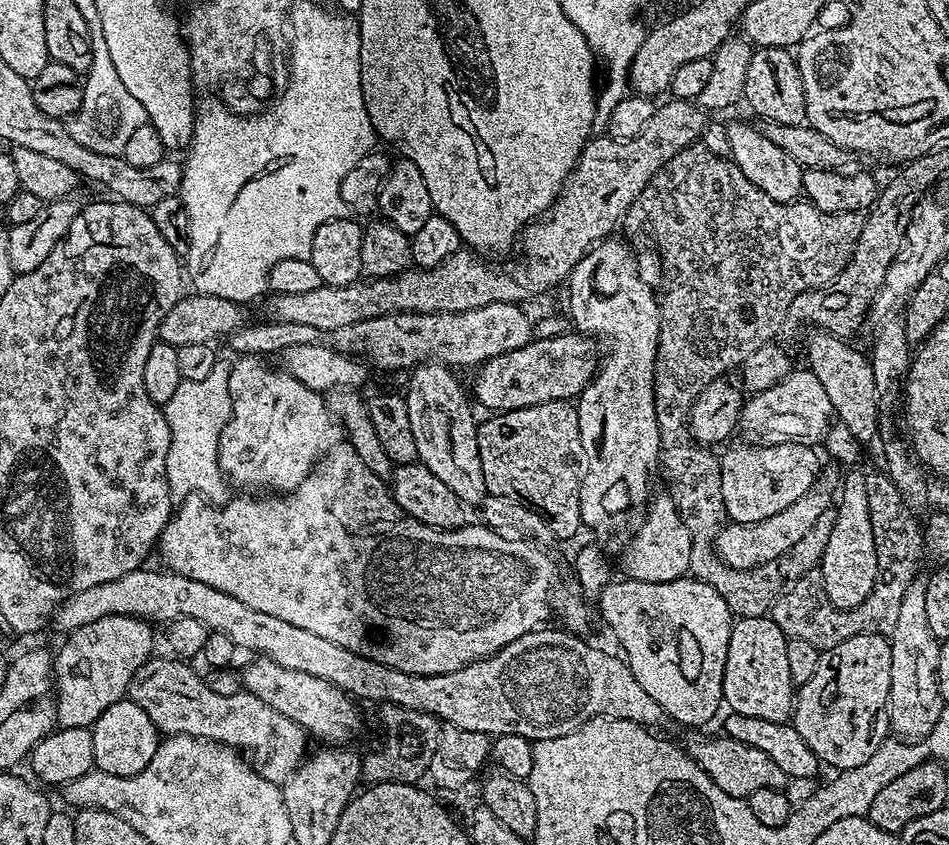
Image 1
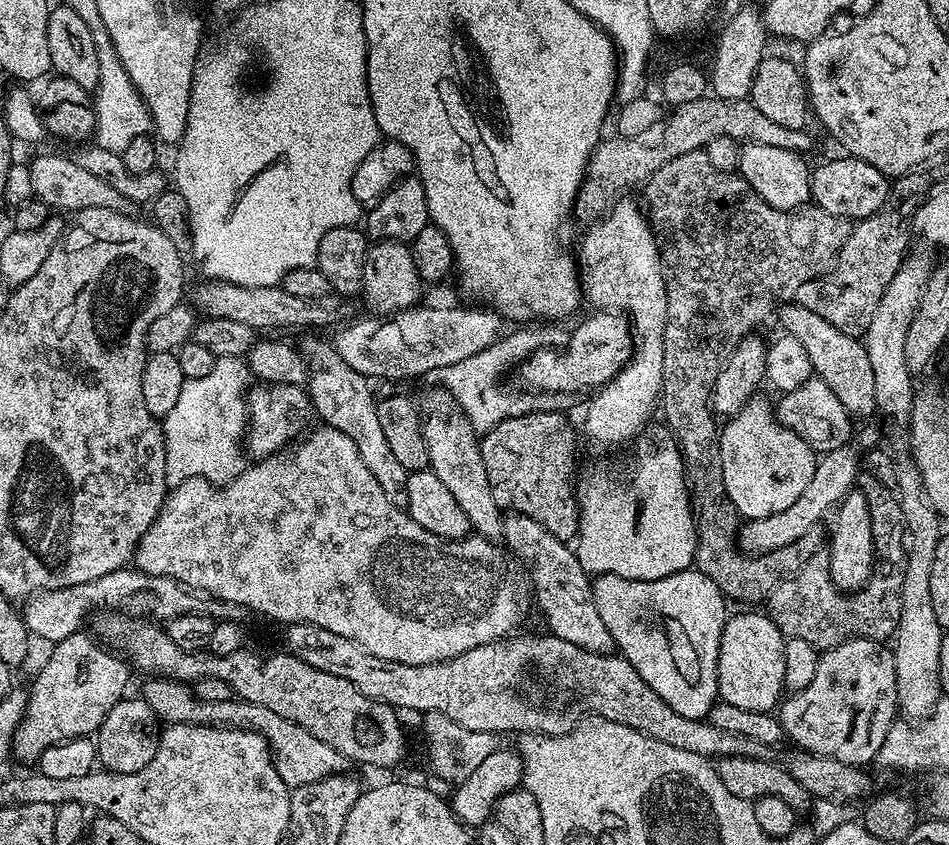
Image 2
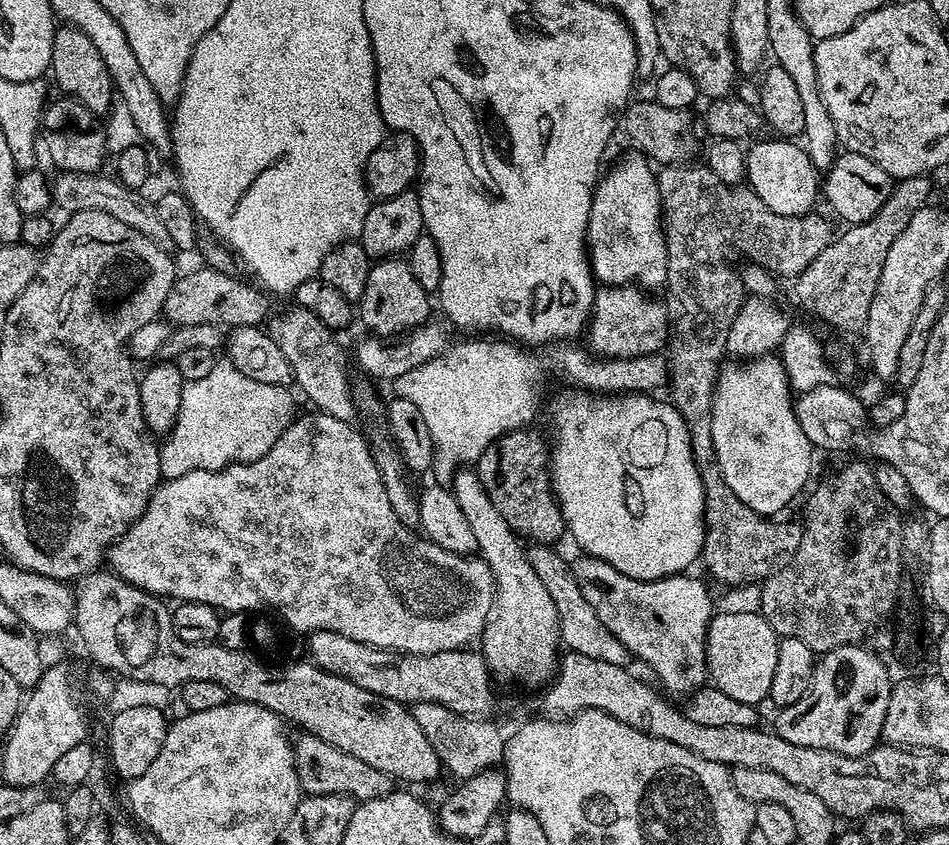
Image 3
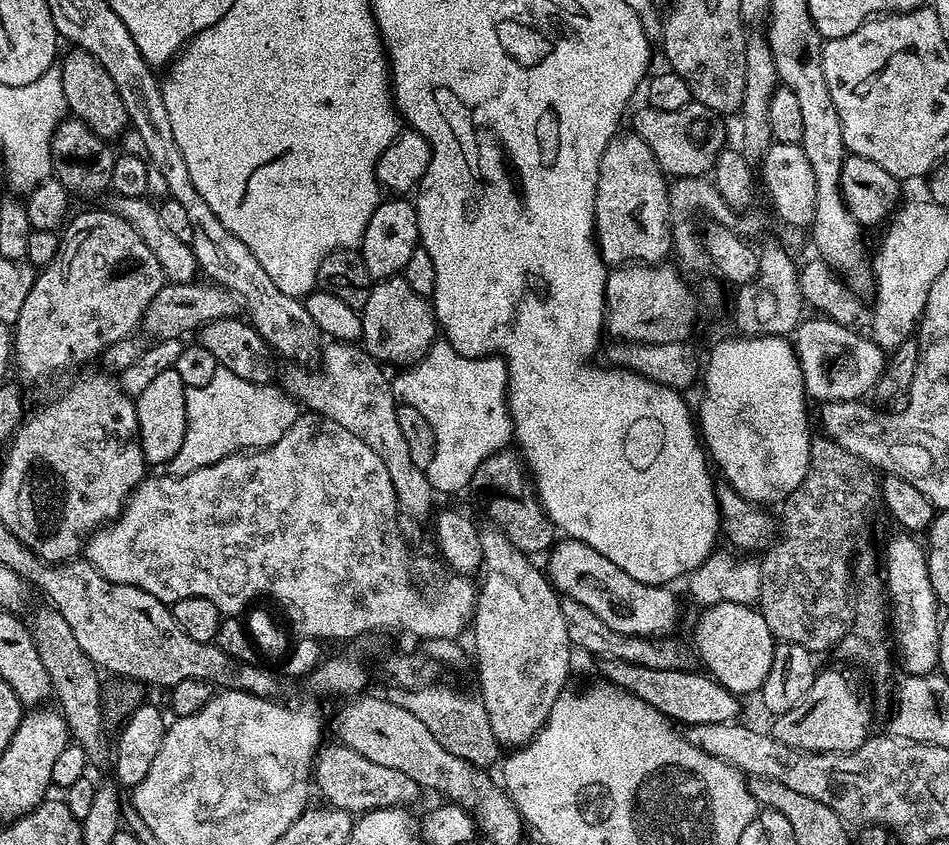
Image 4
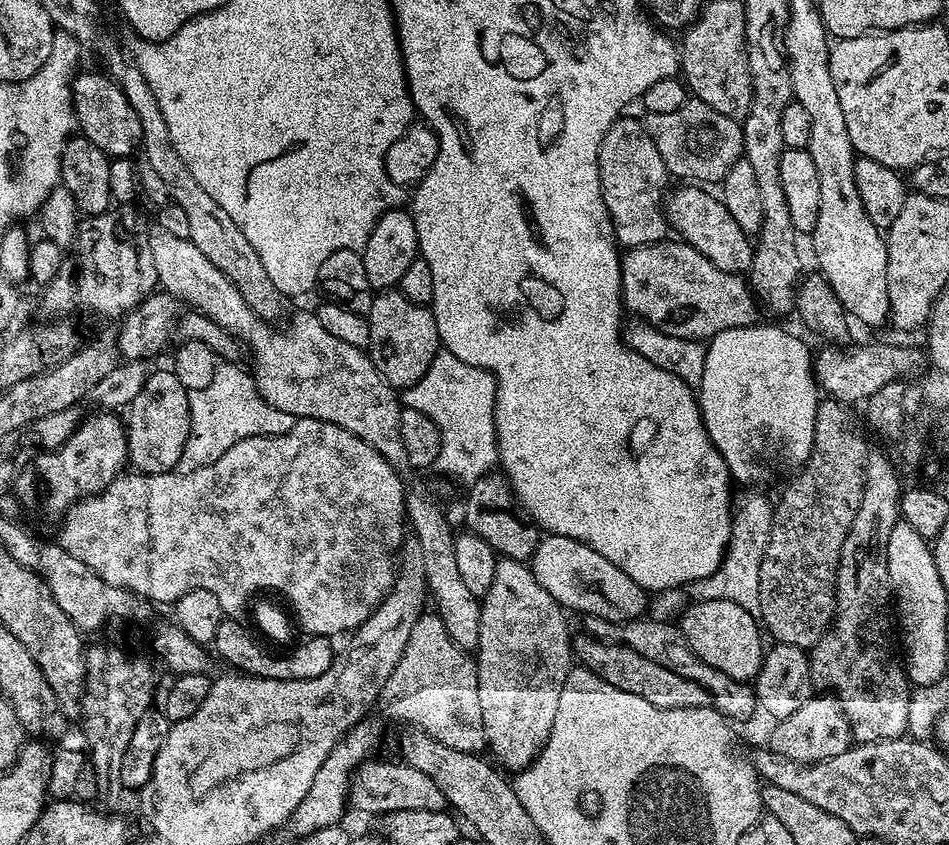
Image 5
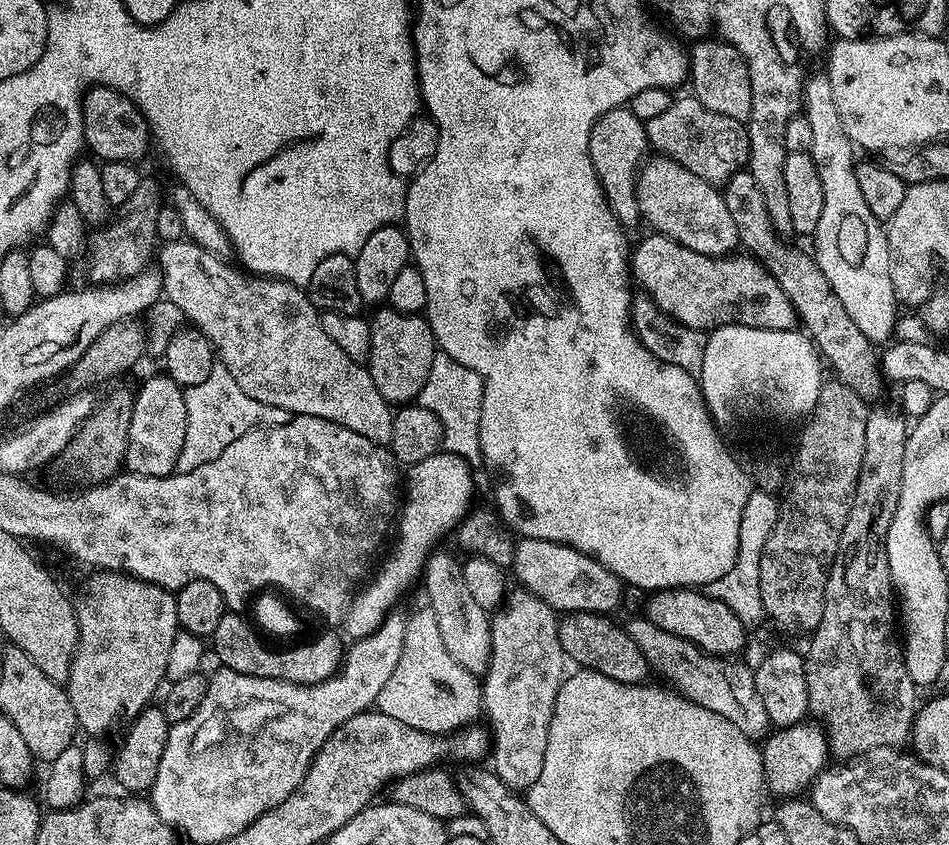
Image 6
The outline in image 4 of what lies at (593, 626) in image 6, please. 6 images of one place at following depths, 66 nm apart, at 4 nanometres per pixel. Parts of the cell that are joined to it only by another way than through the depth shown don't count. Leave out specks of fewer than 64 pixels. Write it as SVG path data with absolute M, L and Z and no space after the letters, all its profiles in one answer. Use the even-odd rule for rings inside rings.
M601 660L598 667L611 685L626 690L627 695L648 704L677 725L731 724L739 717L736 715L740 712L741 697L726 690L726 686L722 686L703 671L700 673L678 668L651 668L621 660Z

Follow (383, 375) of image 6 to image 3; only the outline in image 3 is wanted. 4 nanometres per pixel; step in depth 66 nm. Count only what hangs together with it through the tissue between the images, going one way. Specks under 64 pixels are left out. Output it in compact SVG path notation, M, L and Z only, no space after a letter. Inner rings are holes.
M380 258L369 267L366 278L366 290L358 302L358 320L368 327L371 335L381 338L399 338L429 323L428 316L434 312L434 304L430 294L418 286L418 278L410 274L408 261L404 258Z

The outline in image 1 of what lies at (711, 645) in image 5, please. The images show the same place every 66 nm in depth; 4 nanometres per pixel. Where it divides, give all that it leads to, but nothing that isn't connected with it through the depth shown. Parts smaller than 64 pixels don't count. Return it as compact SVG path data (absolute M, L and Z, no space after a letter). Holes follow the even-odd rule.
M771 615L741 616L733 623L726 650L723 699L731 711L750 714L750 718L766 718L766 722L785 722L791 717L794 685L786 654L788 642Z

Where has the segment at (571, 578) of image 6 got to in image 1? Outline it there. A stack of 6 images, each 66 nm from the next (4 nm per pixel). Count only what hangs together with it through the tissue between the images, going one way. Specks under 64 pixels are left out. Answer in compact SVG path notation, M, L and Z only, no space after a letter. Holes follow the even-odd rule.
M688 574L670 582L621 578L602 589L598 609L612 627L638 686L662 706L669 721L700 728L715 718L724 699L726 650L734 617L714 586Z

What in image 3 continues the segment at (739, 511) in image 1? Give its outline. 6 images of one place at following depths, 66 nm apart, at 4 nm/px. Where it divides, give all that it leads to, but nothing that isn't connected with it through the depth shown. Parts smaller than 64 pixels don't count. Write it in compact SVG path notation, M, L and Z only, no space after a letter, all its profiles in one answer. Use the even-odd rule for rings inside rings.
M779 355L760 356L757 360L743 362L728 362L721 367L720 376L716 380L716 392L712 395L711 433L714 434L714 454L718 458L718 466L722 466L722 478L726 478L730 490L734 490L734 494L738 494L738 498L742 498L742 502L746 502L746 506L750 506L750 510L754 510L759 516L775 517L777 515L775 512L782 511L800 491L801 493L805 491L804 483L812 472L814 449L808 443L806 434L802 434L802 426L798 422L794 407L794 391L788 382Z

